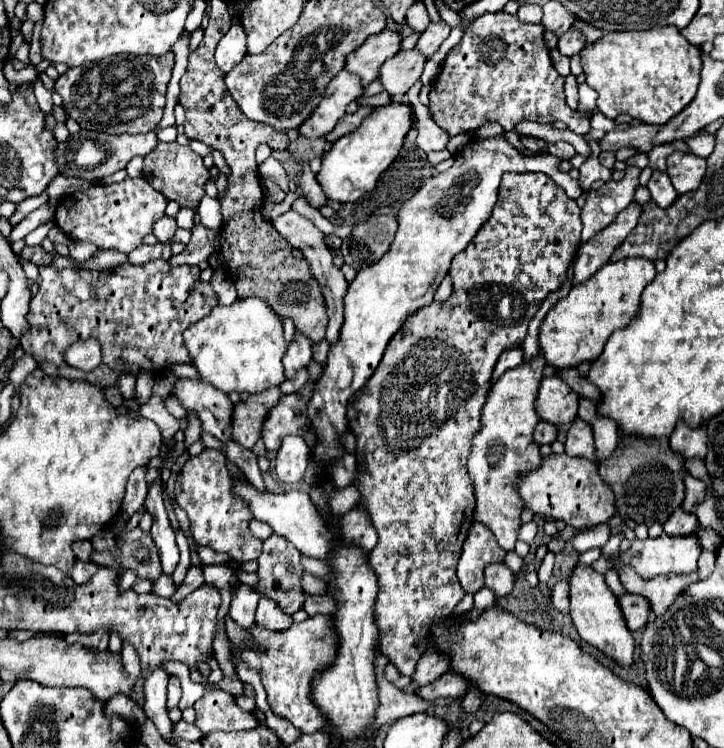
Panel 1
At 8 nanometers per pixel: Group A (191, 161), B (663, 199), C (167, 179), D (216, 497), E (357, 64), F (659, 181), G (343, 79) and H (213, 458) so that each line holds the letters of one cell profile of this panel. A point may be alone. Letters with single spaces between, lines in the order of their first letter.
A C
B F
D H
E
G

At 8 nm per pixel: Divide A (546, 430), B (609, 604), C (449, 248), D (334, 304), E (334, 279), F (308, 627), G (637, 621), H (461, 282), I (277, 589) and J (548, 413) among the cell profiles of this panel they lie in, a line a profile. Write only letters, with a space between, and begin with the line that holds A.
A
B
C
D E
F
G
H
I
J

